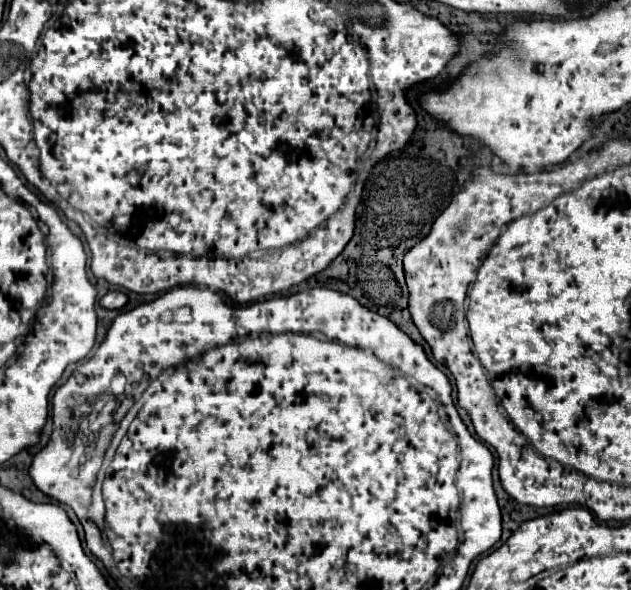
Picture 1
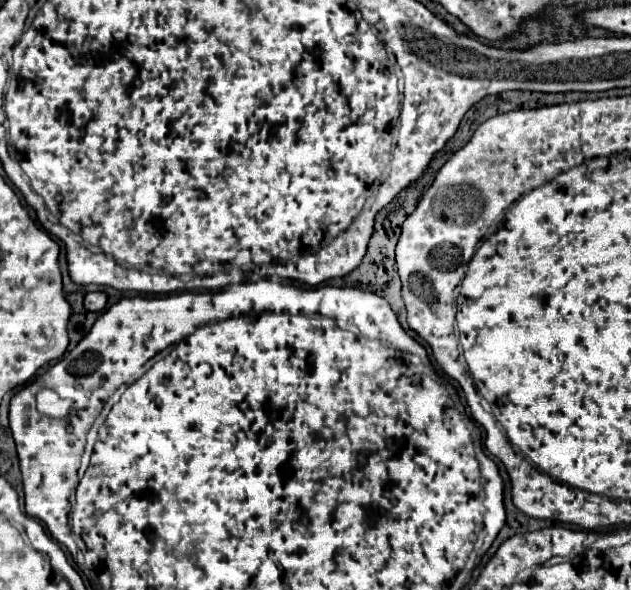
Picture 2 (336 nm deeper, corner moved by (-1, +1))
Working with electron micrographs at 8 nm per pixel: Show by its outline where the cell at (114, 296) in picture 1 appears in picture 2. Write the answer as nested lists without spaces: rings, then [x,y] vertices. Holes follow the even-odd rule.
[[[89,292],[85,294],[85,300],[83,300],[83,306],[91,312],[99,312],[105,308],[105,302],[107,302],[107,294],[105,292]]]

